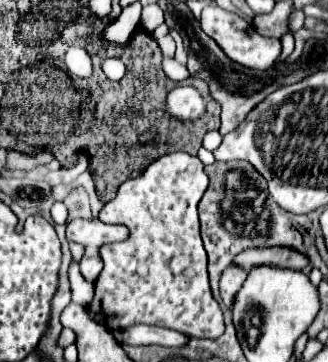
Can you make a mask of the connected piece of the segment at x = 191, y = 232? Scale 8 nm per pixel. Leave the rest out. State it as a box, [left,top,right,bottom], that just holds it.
[90,153,224,339]

